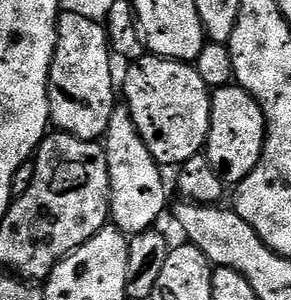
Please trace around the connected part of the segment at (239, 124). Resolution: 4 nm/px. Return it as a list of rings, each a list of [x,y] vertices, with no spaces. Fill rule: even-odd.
[[[235,84],[218,86],[211,91],[210,132],[206,153],[210,164],[218,172],[225,184],[239,184],[258,164],[264,151],[264,137],[268,129],[264,123],[264,113],[259,104]]]

